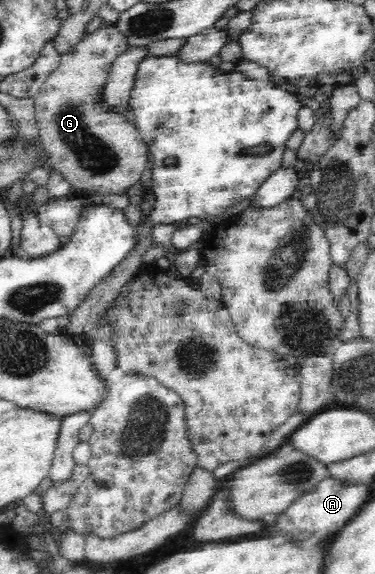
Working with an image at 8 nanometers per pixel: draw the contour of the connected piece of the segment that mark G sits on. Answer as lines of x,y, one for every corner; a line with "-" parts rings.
103,20
97,30
84,35
71,53
61,56
60,66
48,75
33,98
46,166
60,171
72,190
126,194
146,170
149,146
143,141
142,131
126,121
123,113
104,105
104,88
113,62
130,45
126,34

